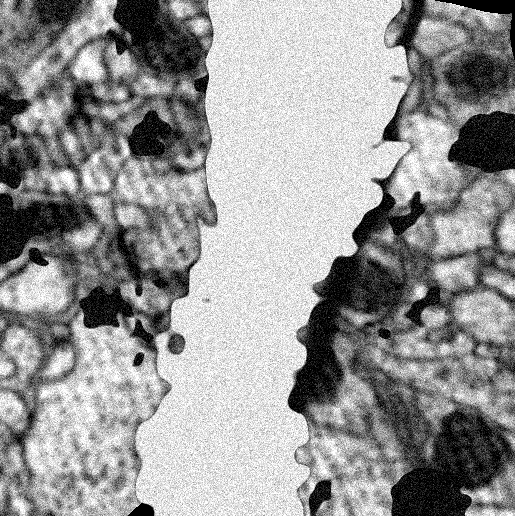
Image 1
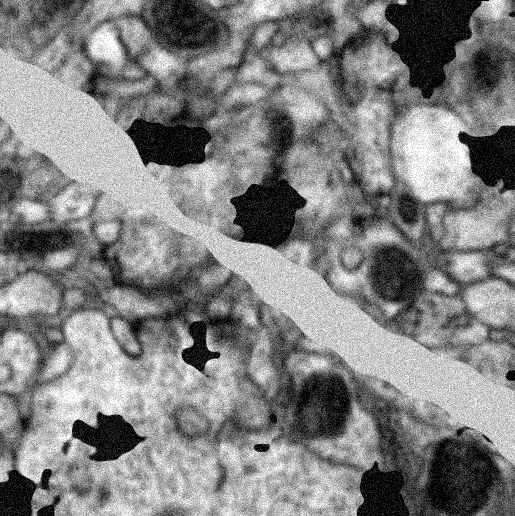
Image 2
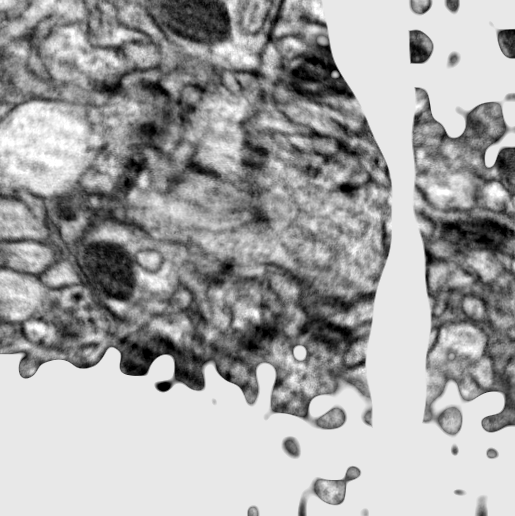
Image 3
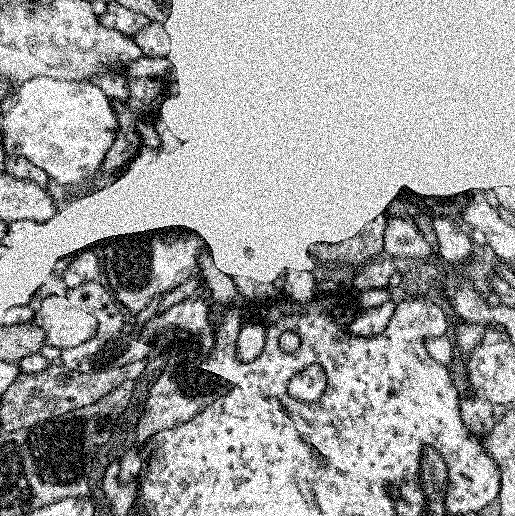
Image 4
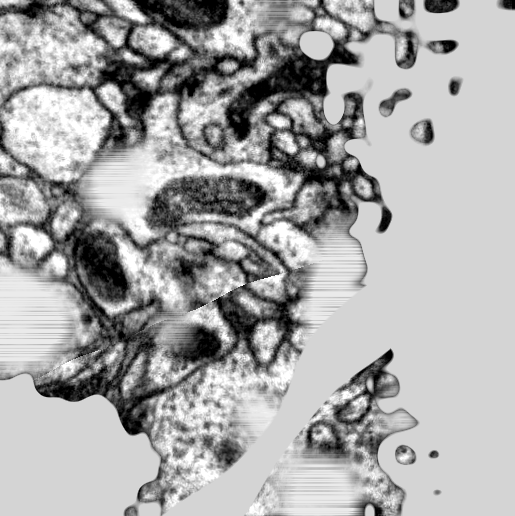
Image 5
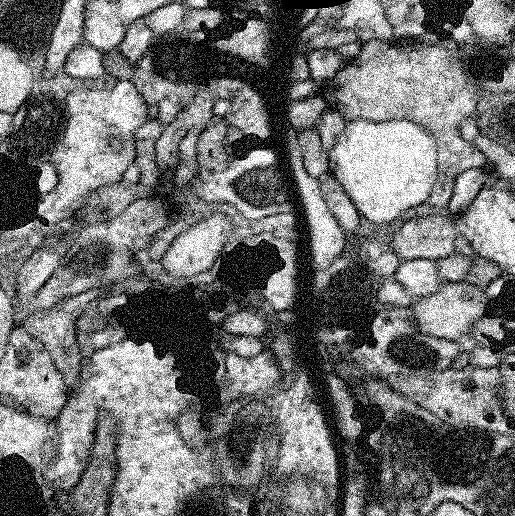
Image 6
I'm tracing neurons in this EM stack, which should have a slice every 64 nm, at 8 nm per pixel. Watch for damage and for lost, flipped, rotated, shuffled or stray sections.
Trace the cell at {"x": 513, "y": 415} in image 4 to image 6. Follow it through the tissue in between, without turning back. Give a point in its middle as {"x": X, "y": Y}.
{"x": 27, "y": 443}

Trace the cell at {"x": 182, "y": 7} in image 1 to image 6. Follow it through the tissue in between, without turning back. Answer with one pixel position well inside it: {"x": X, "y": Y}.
{"x": 164, "y": 20}

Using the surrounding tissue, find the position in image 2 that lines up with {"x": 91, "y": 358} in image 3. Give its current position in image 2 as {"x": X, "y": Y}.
{"x": 386, "y": 399}

